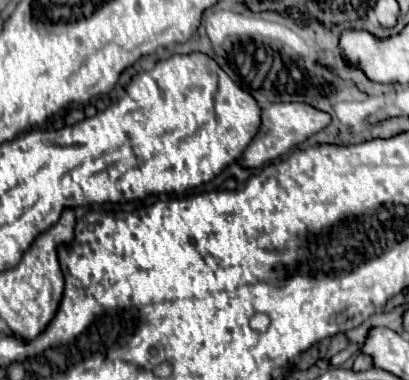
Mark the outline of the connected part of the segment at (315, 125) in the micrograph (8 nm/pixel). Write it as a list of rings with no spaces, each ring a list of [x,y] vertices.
[[[278,102],[278,104],[270,104],[268,108],[262,110],[262,126],[260,132],[254,136],[254,140],[250,142],[250,146],[244,150],[242,156],[242,166],[246,168],[258,168],[286,152],[290,152],[294,146],[302,144],[304,140],[308,140],[312,134],[324,130],[330,124],[330,114],[322,112],[310,104],[304,102]]]

